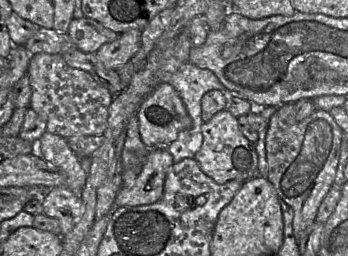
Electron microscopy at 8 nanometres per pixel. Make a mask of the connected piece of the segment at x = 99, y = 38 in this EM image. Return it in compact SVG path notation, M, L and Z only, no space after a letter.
M88 17L73 18L67 34L82 52L96 53L104 44L113 42L118 33Z

